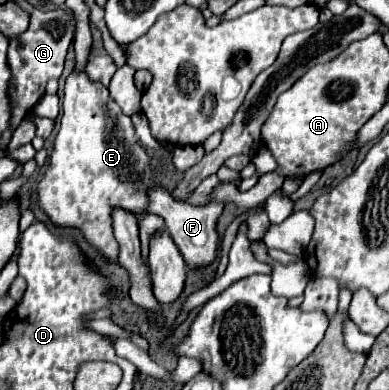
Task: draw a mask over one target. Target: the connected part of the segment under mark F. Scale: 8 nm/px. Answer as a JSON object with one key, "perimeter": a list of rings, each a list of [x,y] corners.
{"perimeter":[[[152,183],[148,189],[148,211],[150,213],[158,213],[164,217],[166,221],[166,231],[172,235],[174,243],[178,245],[184,261],[188,263],[188,267],[206,267],[208,263],[214,261],[216,257],[216,249],[218,249],[218,235],[216,235],[216,219],[222,213],[224,203],[208,203],[202,207],[184,203],[184,201],[176,201],[174,197],[170,197],[170,193],[158,185]]]}

